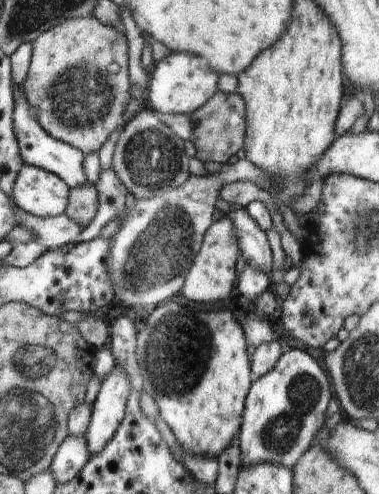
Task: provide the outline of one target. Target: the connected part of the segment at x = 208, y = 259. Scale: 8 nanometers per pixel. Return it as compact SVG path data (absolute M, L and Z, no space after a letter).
M225 215L214 221L205 232L200 250L185 276L181 295L185 295L191 301L221 301L221 299L227 299L231 289L233 289L233 281L238 277L235 270L240 254L237 239L233 222L229 216Z

